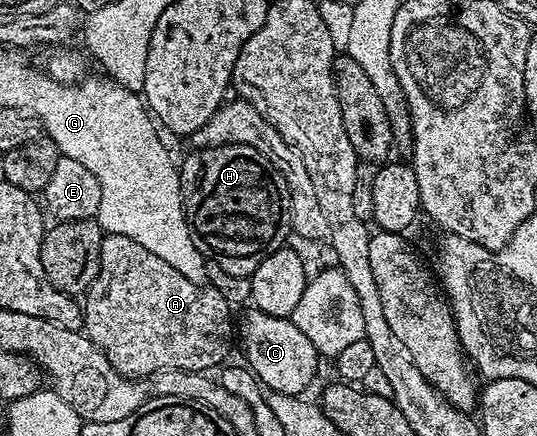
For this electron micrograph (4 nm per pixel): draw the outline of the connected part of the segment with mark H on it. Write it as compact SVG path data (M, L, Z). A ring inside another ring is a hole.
M241 142L230 146L204 146L192 149L192 154L178 167L183 193L183 211L191 233L195 236L197 248L204 258L215 262L222 273L229 276L250 278L259 267L261 260L273 252L284 249L283 242L292 233L291 190L285 176L275 166L274 161L257 148Z

